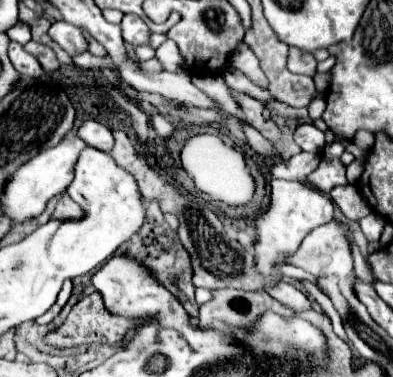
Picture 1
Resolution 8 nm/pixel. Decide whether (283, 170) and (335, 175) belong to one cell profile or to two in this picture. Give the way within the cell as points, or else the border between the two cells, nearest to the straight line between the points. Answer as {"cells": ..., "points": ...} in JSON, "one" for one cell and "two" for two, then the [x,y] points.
{"cells":"two","points":[[307,181],[308,176],[312,172],[314,172],[314,170],[316,170],[316,168],[321,164],[322,160]]}

